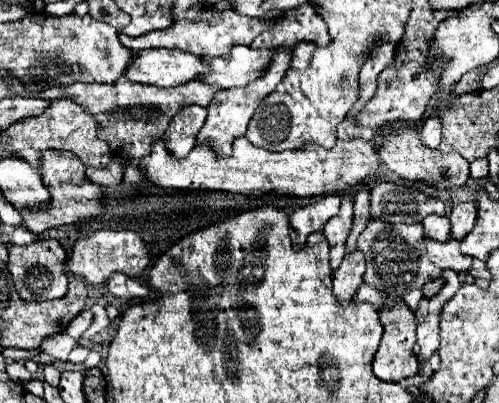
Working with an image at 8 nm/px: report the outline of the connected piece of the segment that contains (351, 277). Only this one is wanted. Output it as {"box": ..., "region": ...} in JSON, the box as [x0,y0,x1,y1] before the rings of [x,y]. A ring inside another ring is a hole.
{"box":[333,251,365,305],"region":[[[353,251],[343,259],[341,267],[333,275],[333,295],[341,305],[349,305],[357,287],[363,283],[365,273],[365,257],[359,251]]]}

